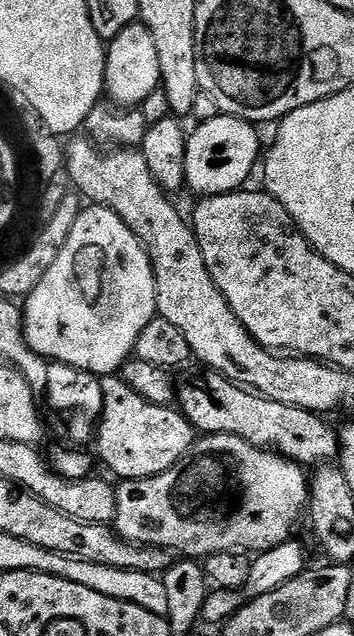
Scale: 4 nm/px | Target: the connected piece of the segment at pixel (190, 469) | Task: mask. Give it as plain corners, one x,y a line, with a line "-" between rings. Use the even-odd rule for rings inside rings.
207,433
199,436
194,445
187,453
179,457
178,462
168,471
164,471
155,477
145,477
135,481
123,480
117,486
118,502
116,503
116,515
113,519
113,526
118,534
124,539
135,541
141,545
155,545
165,549
173,549
175,554
185,555
190,559
205,559
214,556
216,553
234,553
235,551
246,551
242,549
254,549
261,551
271,549
277,545
282,545
285,541
291,540
295,536
294,528
298,525
298,520
303,520
310,503
310,482
308,473
303,466
296,461
291,461
282,454
268,449
262,449
258,445
248,443
231,433

